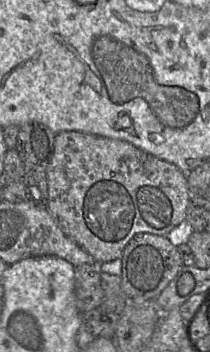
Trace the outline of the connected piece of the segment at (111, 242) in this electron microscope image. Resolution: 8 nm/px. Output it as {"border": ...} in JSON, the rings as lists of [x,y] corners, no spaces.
{"border":[[[78,131],[57,133],[46,174],[50,214],[64,234],[88,252],[95,263],[121,258],[127,243],[138,233],[176,236],[186,225],[191,199],[186,173],[128,141]]]}

